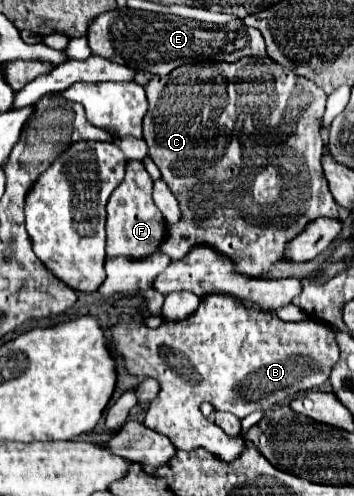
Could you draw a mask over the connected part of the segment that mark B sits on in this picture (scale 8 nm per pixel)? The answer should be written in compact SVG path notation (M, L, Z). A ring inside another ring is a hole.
M212 293L202 297L200 307L188 319L174 323L166 321L158 329L148 329L140 321L118 323L116 327L112 327L112 339L126 361L128 373L150 375L160 381L162 389L146 410L144 425L168 437L176 449L194 451L200 447L208 453L214 453L214 457L226 463L238 459L246 443L240 435L224 435L224 431L216 427L216 423L210 423L200 413L200 405L204 401L210 401L214 409L218 409L218 399L230 399L230 395L268 395L268 399L284 403L288 401L288 397L292 399L300 391L310 391L324 385L324 381L330 377L334 363L338 361L336 335L326 325L318 325L312 319L286 323L274 313L262 313L262 309L254 309L254 305L246 305L236 297L224 293Z

